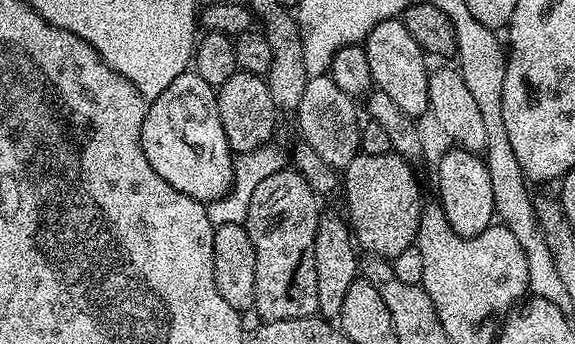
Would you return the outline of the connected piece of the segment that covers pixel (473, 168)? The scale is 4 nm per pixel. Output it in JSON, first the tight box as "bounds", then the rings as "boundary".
{"bounds":[436,148,496,236],"boundary":[[[459,148],[451,149],[441,156],[436,166],[436,186],[440,189],[438,201],[446,212],[446,220],[450,220],[450,228],[454,228],[458,236],[478,236],[487,226],[493,225],[496,213],[490,172],[480,154],[471,154]]]}

